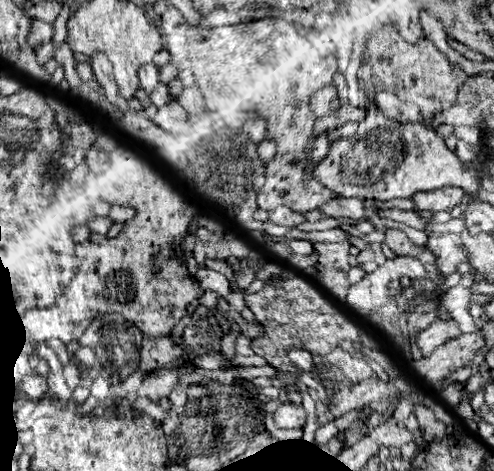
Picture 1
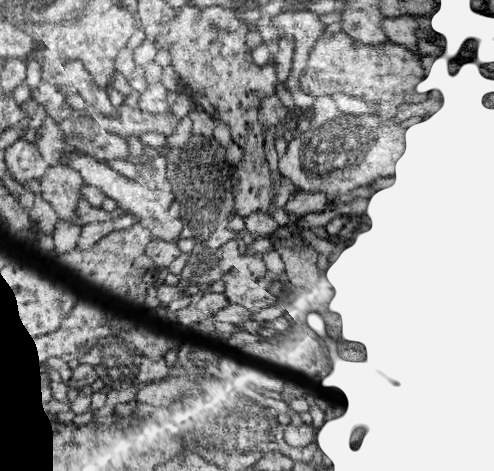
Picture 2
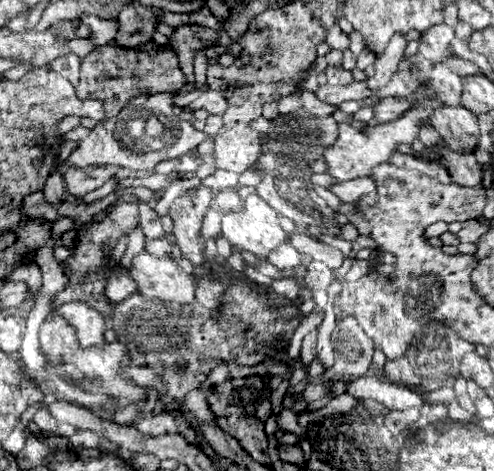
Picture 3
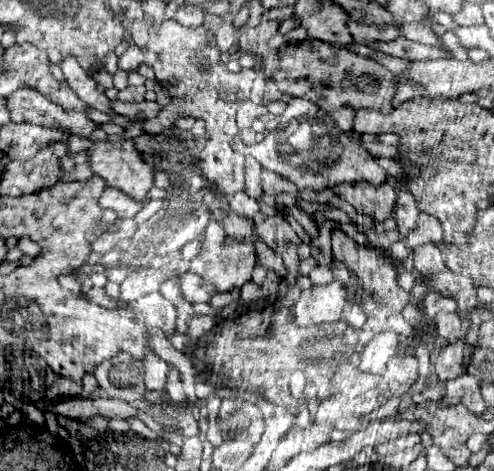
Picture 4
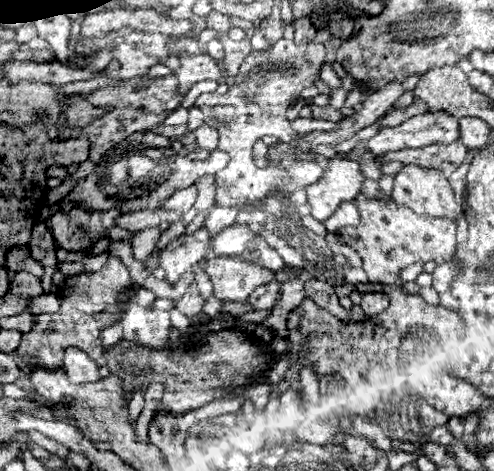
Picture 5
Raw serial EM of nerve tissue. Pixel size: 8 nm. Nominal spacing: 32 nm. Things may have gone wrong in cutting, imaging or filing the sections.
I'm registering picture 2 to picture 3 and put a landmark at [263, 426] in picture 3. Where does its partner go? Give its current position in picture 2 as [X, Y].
[324, 412]

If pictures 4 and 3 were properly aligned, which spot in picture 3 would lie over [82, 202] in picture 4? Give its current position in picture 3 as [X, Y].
[394, 189]

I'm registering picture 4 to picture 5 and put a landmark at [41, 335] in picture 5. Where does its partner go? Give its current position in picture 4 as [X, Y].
[418, 320]

